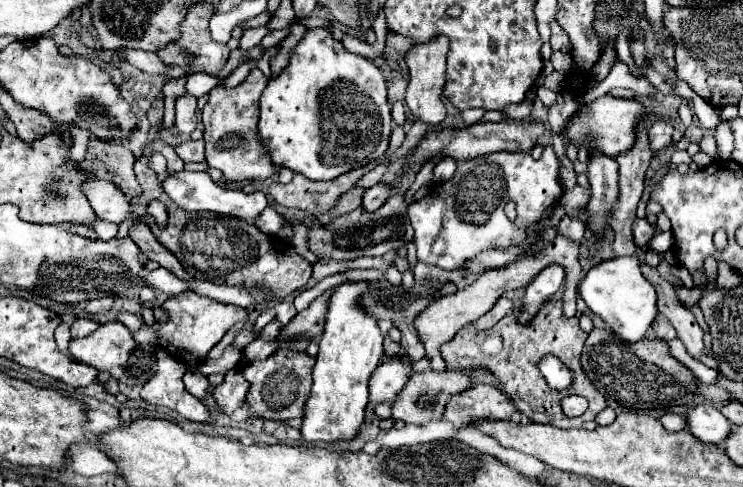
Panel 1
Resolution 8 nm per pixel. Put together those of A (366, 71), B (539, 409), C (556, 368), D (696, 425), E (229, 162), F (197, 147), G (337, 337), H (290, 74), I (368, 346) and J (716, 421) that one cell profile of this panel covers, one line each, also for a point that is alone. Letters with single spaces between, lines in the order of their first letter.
A H
B
C
D J
E
F
G I

